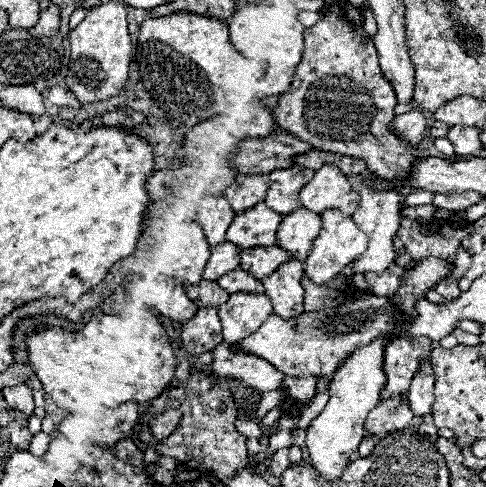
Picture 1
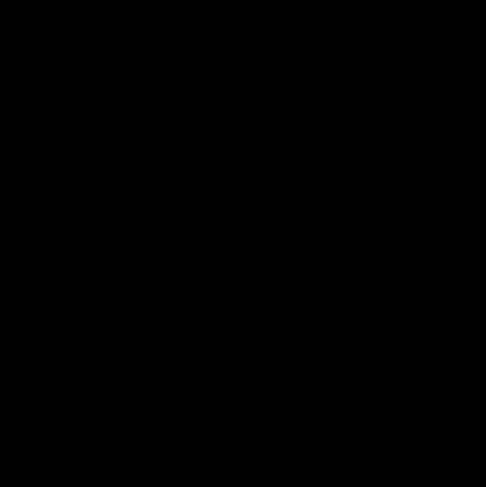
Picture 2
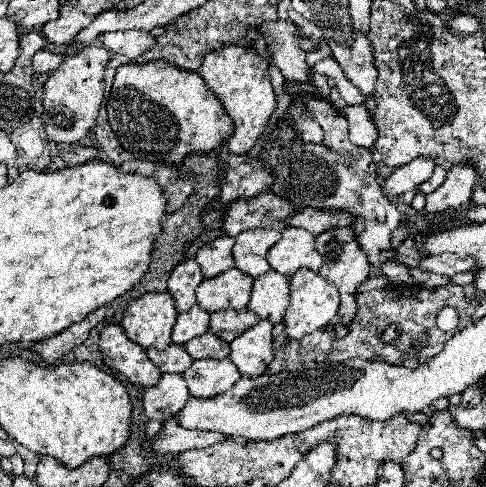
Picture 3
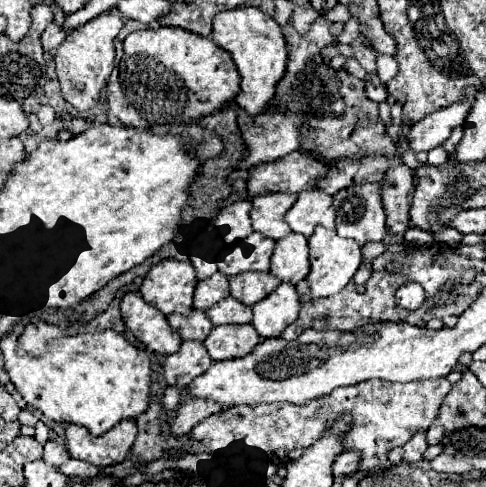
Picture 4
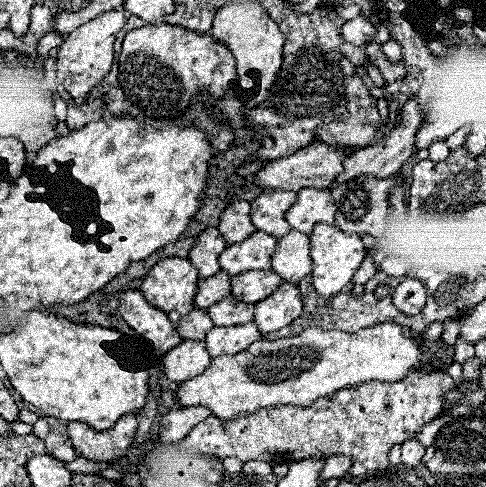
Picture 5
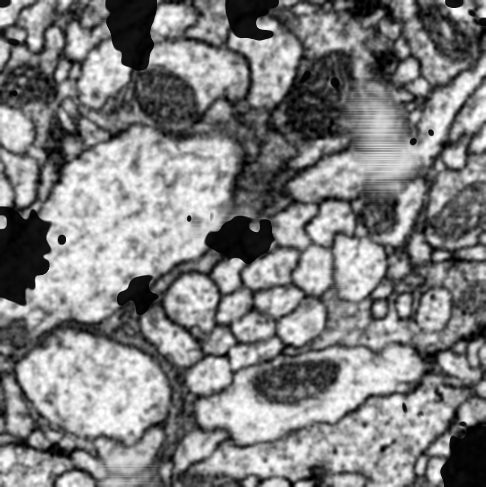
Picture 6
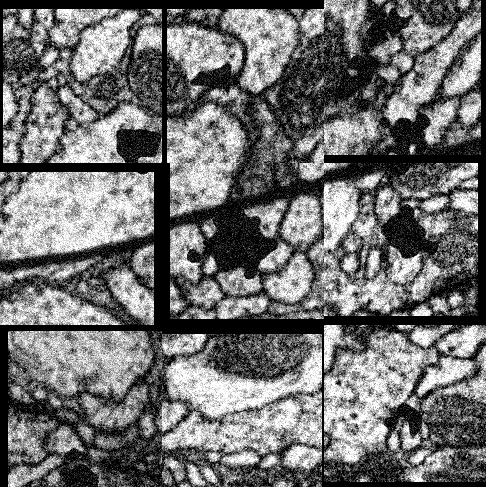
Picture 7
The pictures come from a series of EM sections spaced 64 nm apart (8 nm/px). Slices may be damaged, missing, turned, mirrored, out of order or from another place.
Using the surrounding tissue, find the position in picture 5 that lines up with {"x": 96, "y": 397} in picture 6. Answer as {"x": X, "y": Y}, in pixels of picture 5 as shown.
{"x": 73, "y": 378}

